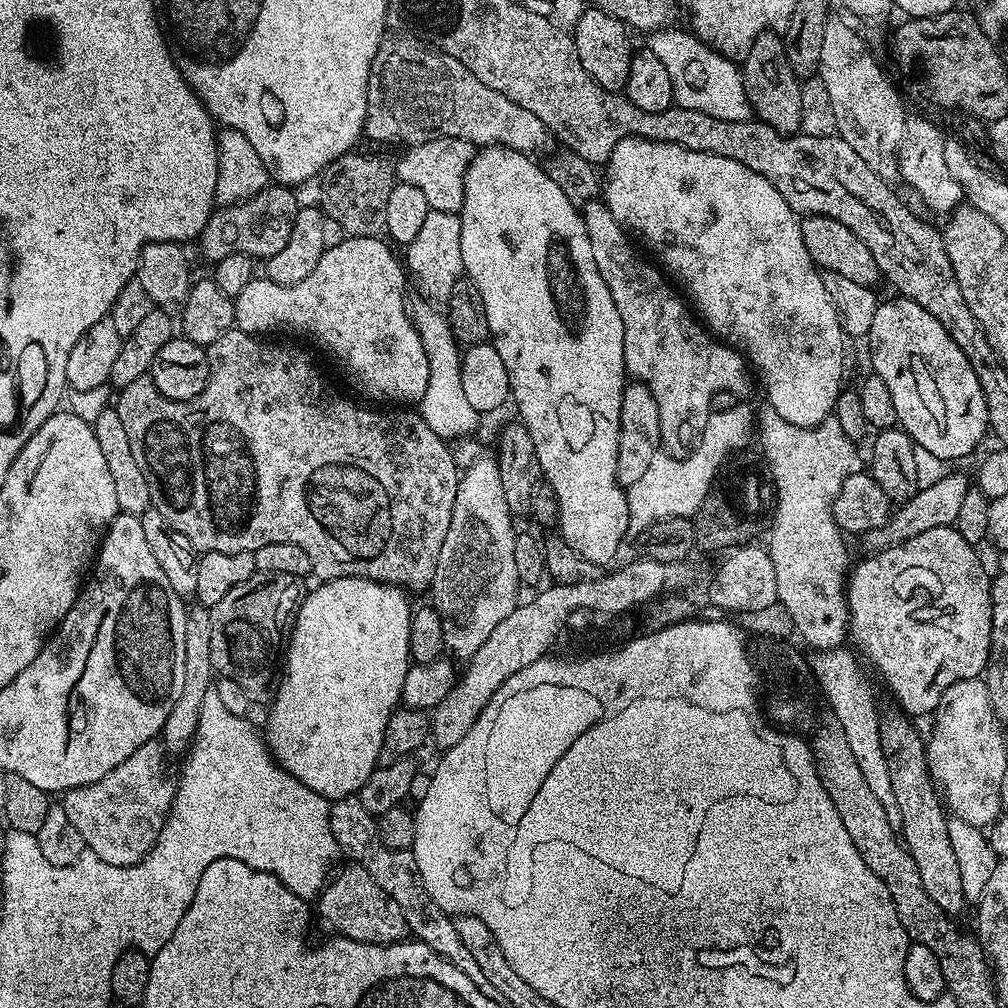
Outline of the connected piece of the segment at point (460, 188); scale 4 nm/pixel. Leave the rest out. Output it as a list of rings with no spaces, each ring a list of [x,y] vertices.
[[[439,136],[411,145],[405,152],[408,153],[394,164],[399,183],[418,186],[431,211],[459,213],[464,201],[464,179],[474,155],[474,145],[462,138]]]

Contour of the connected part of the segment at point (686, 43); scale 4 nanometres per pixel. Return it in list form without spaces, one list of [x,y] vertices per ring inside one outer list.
[[[669,26],[647,33],[646,47],[666,66],[672,83],[675,107],[699,110],[710,118],[722,118],[726,122],[742,122],[753,115],[752,103],[746,96],[744,73],[735,59],[723,56],[704,44],[691,31]]]

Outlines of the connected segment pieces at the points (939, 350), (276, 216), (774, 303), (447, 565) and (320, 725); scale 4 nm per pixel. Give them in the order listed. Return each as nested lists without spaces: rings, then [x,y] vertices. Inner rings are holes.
[[[893,295],[893,300],[877,303],[874,310],[874,322],[870,322],[866,343],[868,356],[872,359],[871,371],[890,390],[894,398],[894,410],[899,427],[907,432],[908,437],[921,453],[929,452],[940,460],[960,460],[968,456],[980,444],[984,432],[989,431],[986,398],[982,394],[982,386],[978,386],[978,376],[970,366],[966,354],[946,334],[946,326],[930,314],[930,310],[922,310],[918,302],[908,300],[904,296]]]
[[[270,184],[241,203],[215,209],[198,237],[203,256],[215,264],[234,253],[244,253],[256,260],[267,260],[278,254],[290,238],[300,207],[300,201],[293,192],[287,185]]]
[[[631,136],[618,142],[618,146],[614,146],[608,163],[603,169],[602,199],[607,204],[610,214],[614,214],[617,222],[633,233],[636,231],[652,247],[653,254],[657,256],[655,259],[669,273],[672,271],[680,279],[679,287],[686,293],[691,307],[695,309],[699,319],[707,325],[712,335],[723,343],[742,350],[747,363],[755,371],[757,368],[764,375],[764,392],[768,395],[767,407],[774,409],[783,420],[799,428],[812,428],[815,424],[820,424],[833,415],[832,407],[835,406],[836,399],[840,396],[840,383],[844,380],[846,337],[844,331],[840,329],[840,319],[830,302],[830,294],[826,294],[821,269],[816,266],[811,260],[810,254],[807,253],[797,213],[792,211],[786,198],[782,198],[782,194],[778,194],[778,190],[774,190],[774,186],[770,186],[770,182],[766,182],[766,178],[762,178],[762,174],[754,174],[754,170],[742,166],[742,162],[734,162],[734,158],[722,158],[718,154],[690,150],[681,144]]]
[[[481,454],[476,457],[473,464],[467,465],[463,469],[460,477],[460,485],[458,486],[458,494],[454,498],[454,514],[450,514],[450,530],[446,530],[446,542],[442,542],[442,554],[438,554],[438,566],[434,570],[434,578],[432,579],[432,587],[430,589],[430,604],[435,609],[435,612],[441,618],[442,634],[444,635],[444,647],[448,652],[452,651],[451,655],[457,661],[467,661],[484,642],[486,638],[490,638],[494,626],[498,626],[498,622],[502,622],[502,618],[506,618],[506,614],[510,614],[510,610],[514,610],[518,603],[516,595],[522,591],[522,585],[518,578],[518,570],[514,566],[514,538],[516,537],[518,528],[514,523],[514,517],[510,509],[506,506],[506,494],[502,494],[502,482],[498,478],[498,466],[496,465],[495,455]]]
[[[362,578],[326,580],[315,586],[317,588],[309,596],[307,593],[301,599],[300,607],[296,609],[294,623],[290,628],[290,639],[286,644],[288,661],[285,664],[283,661],[282,675],[279,677],[276,689],[276,699],[267,709],[269,712],[266,743],[269,752],[272,753],[281,768],[285,768],[291,776],[298,778],[298,782],[310,786],[310,790],[314,790],[319,796],[323,796],[325,800],[331,802],[340,800],[343,796],[357,795],[361,786],[366,782],[366,778],[370,778],[370,774],[380,764],[380,751],[382,750],[382,738],[386,734],[386,722],[390,722],[392,713],[401,703],[403,682],[406,681],[406,674],[410,667],[409,648],[414,608],[413,605],[408,605],[409,593],[400,586],[379,584],[373,580],[363,580]]]

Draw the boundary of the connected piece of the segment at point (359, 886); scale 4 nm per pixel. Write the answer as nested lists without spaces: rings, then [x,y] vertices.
[[[353,864],[347,867],[333,875],[336,888],[332,888],[328,896],[319,896],[317,899],[321,926],[330,931],[330,934],[344,936],[348,940],[360,941],[363,944],[396,944],[405,939],[407,924],[398,902],[374,881],[364,867]]]

